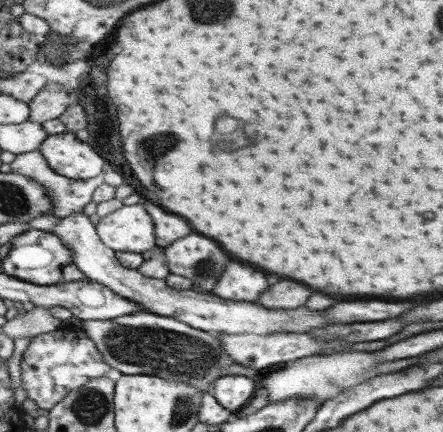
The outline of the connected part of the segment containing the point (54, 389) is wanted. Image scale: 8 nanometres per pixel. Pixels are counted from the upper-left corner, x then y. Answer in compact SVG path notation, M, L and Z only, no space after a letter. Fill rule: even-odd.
M61 329L34 336L22 355L20 366L28 398L42 410L52 410L72 391L84 387L93 377L117 375L93 339L74 337L72 331Z

